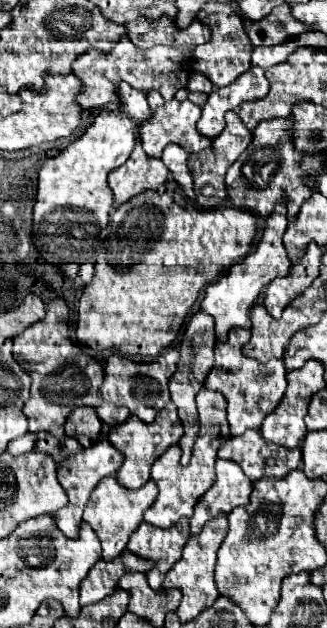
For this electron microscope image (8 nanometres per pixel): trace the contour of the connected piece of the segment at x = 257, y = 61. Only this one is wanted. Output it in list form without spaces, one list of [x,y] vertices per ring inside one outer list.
[[[298,36],[292,40],[286,40],[282,44],[276,44],[276,46],[256,46],[252,52],[252,64],[260,66],[262,70],[268,70],[270,66],[284,62],[286,56],[298,46],[300,46]]]

